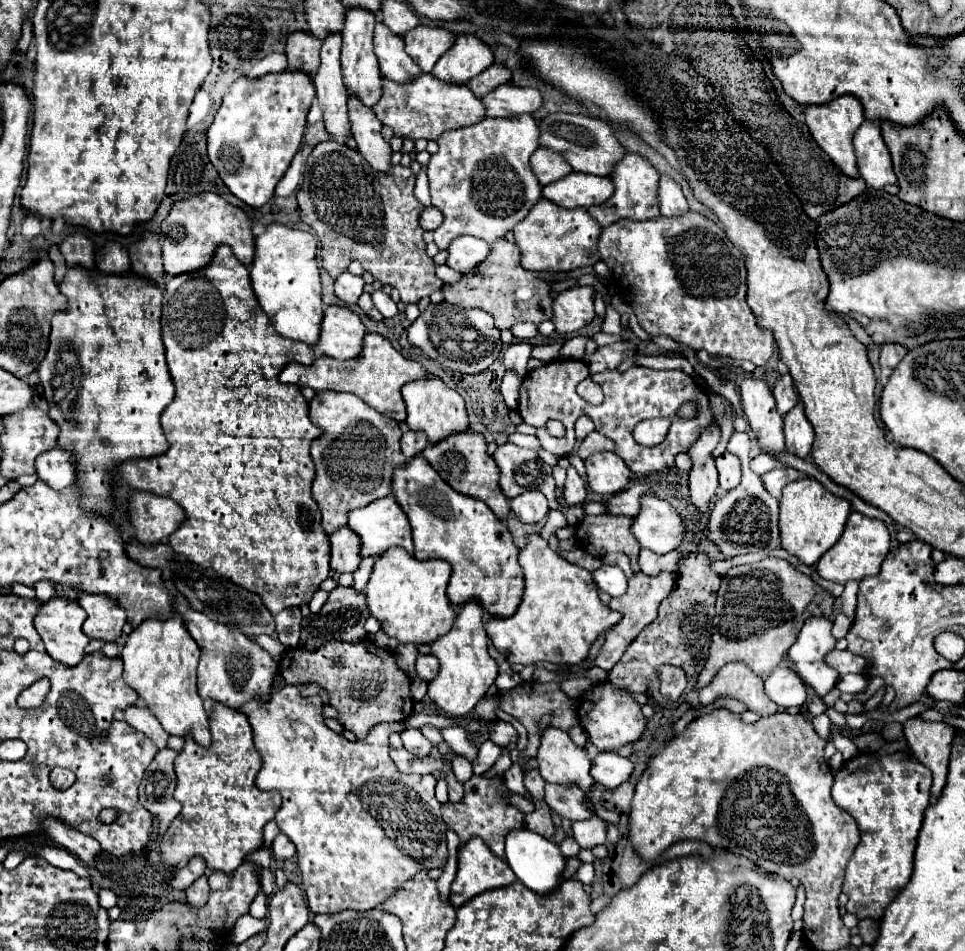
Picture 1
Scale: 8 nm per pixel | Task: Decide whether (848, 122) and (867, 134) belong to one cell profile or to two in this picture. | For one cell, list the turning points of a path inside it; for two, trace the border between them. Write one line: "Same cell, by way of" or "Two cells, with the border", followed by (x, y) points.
Two cells, with the border (860, 178), (858, 168), (856, 167), (856, 152), (853, 140), (856, 131), (866, 120)

